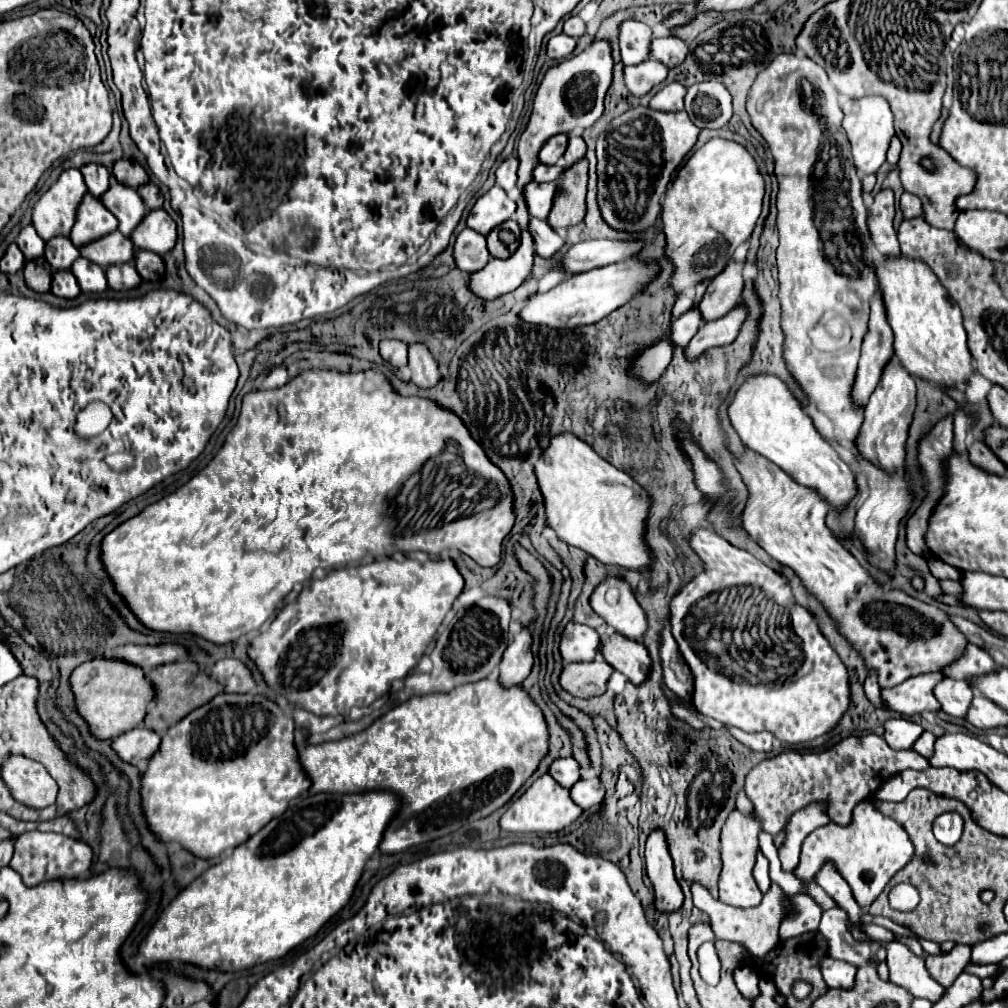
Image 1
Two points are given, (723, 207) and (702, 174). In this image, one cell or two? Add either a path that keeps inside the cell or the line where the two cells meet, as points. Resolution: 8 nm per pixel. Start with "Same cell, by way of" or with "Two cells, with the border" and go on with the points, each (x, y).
Same cell, by way of (721, 212)

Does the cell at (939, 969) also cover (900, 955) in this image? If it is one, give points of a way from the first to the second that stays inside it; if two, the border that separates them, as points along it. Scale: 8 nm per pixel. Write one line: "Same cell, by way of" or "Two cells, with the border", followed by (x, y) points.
Two cells, with the border (925, 956), (925, 964), (928, 968), (928, 971), (930, 972), (930, 975), (938, 983), (940, 983), (942, 987), (945, 988)

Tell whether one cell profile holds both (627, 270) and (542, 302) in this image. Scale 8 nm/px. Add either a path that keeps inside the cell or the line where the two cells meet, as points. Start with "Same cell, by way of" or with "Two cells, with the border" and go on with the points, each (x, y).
Same cell, by way of (587, 292)

